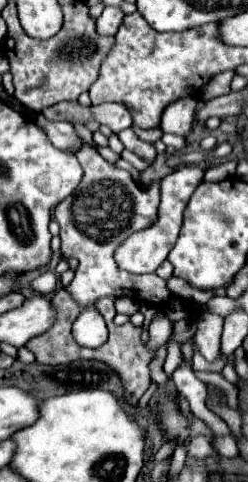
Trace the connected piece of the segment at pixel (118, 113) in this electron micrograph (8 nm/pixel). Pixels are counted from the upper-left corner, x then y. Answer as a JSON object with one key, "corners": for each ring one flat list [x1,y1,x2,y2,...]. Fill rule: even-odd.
{"corners":[[102,103,92,107,94,119,98,119,100,125,108,125,114,133,132,127,132,115,126,105,122,103]]}

